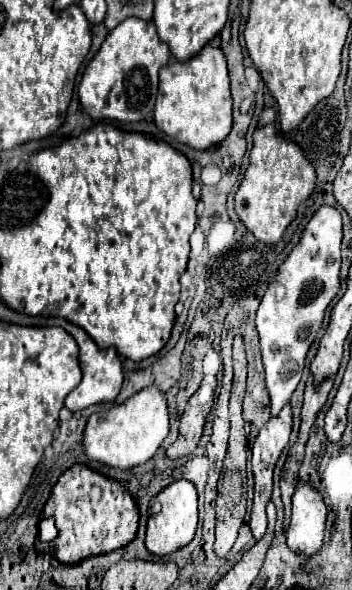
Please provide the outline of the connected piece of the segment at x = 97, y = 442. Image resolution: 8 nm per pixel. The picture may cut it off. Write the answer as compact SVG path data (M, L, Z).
M148 386L130 396L126 402L116 404L106 412L92 414L84 430L84 450L86 456L92 460L104 462L112 468L128 470L148 462L160 448L162 440L168 436L168 430L170 412L166 394L158 386Z

